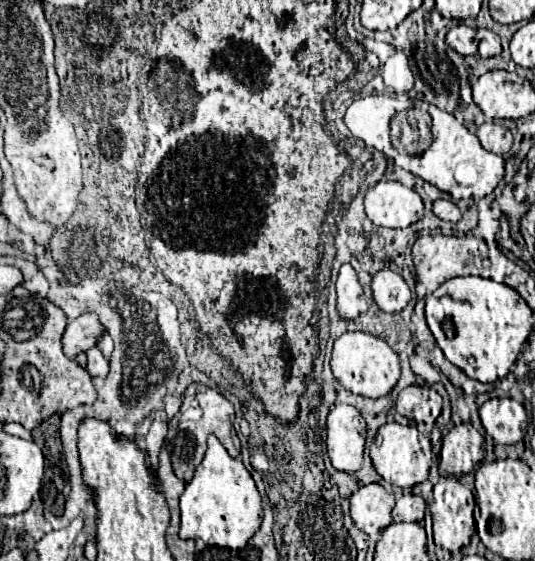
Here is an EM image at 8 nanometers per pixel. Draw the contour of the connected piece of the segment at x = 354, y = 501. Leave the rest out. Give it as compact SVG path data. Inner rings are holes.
M371 483L359 487L351 495L351 519L361 531L377 537L391 523L393 505L393 491L379 483Z

